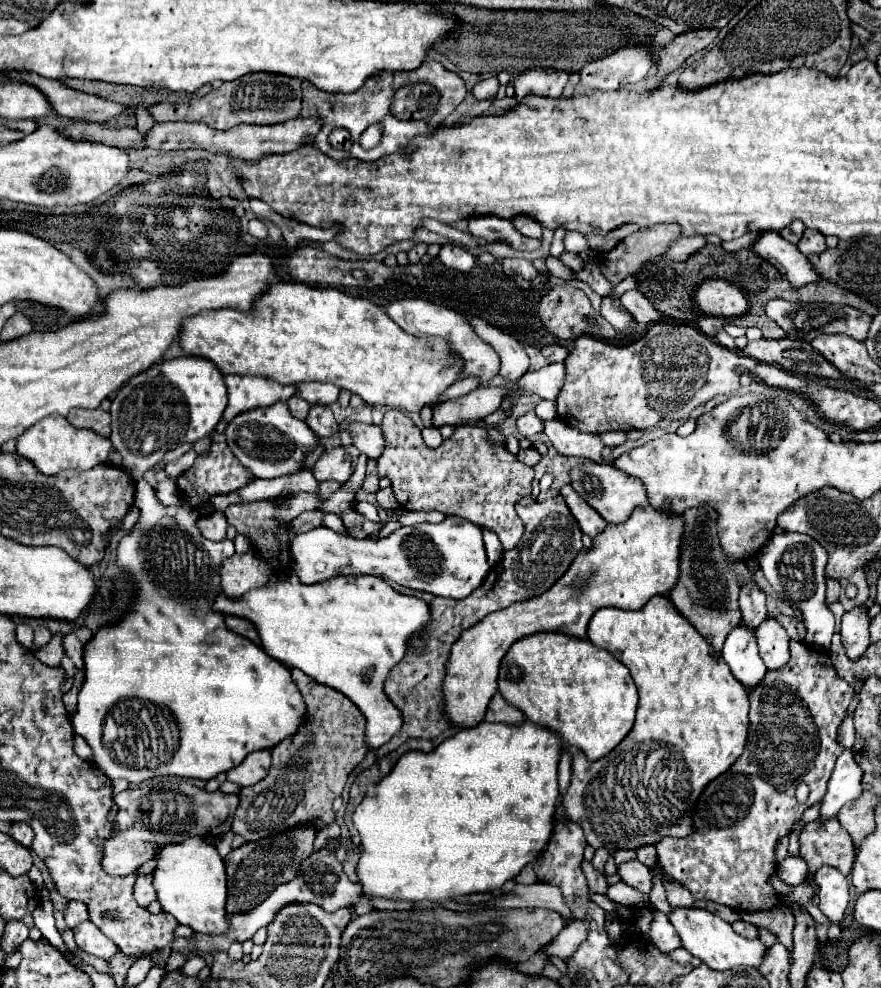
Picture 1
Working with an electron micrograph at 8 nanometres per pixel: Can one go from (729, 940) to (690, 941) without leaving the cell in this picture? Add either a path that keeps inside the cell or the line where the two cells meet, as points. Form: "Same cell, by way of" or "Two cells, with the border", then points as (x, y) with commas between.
Same cell, by way of (695, 936)

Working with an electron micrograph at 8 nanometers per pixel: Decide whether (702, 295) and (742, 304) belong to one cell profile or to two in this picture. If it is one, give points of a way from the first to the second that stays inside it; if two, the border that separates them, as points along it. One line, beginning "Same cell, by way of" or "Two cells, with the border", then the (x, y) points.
Same cell, by way of (733, 295)

